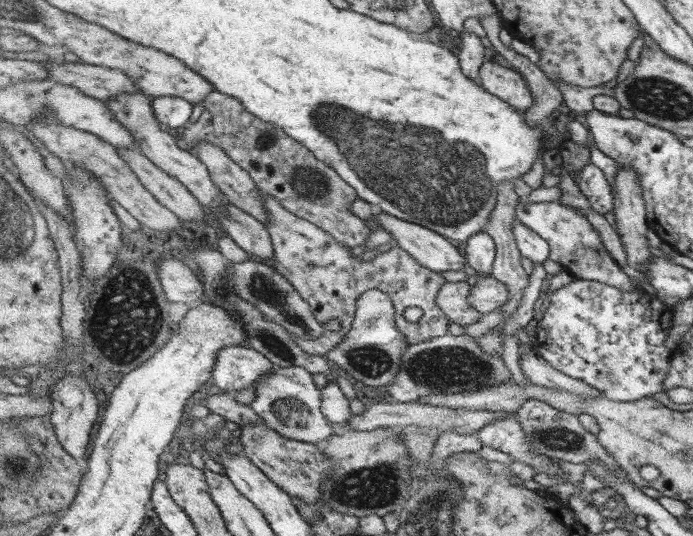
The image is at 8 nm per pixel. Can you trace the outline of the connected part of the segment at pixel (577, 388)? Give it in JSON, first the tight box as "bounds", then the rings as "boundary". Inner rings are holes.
{"bounds":[519,343,604,398],"boundary":[[[534,343],[526,347],[522,359],[519,360],[519,366],[527,380],[530,380],[533,384],[551,388],[551,390],[569,391],[585,398],[604,396],[604,393],[599,389],[556,370],[535,350]]]}

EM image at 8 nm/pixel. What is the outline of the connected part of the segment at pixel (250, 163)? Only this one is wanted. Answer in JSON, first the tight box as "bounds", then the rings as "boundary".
{"bounds":[183,90,375,248],"boundary":[[[217,90],[204,98],[203,106],[201,117],[194,124],[188,125],[184,131],[183,138],[187,142],[188,150],[201,141],[211,141],[214,145],[226,150],[233,160],[249,172],[259,190],[273,195],[293,214],[325,229],[341,244],[349,246],[349,248],[355,247],[363,244],[369,238],[369,234],[375,229],[374,222],[363,220],[355,212],[351,212],[351,202],[355,202],[359,197],[356,188],[353,188],[331,165],[319,161],[301,141],[295,140],[272,122],[265,122],[263,119],[257,118],[244,107],[238,98]]]}

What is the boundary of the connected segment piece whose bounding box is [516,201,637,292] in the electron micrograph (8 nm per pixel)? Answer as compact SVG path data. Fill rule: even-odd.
M555 201L519 203L516 208L516 218L548 242L551 248L549 258L577 280L598 281L625 292L637 290L634 281L617 266L611 252L605 248L599 232L591 226L585 215L581 215L574 208L575 206L567 206Z

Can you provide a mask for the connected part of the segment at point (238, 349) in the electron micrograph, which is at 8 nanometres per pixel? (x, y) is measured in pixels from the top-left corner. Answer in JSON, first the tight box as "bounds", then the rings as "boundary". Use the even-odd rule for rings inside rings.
{"bounds":[211,345,276,393],"boundary":[[[245,345],[228,346],[219,354],[211,383],[227,393],[235,393],[259,383],[276,370],[275,366],[257,349]]]}

